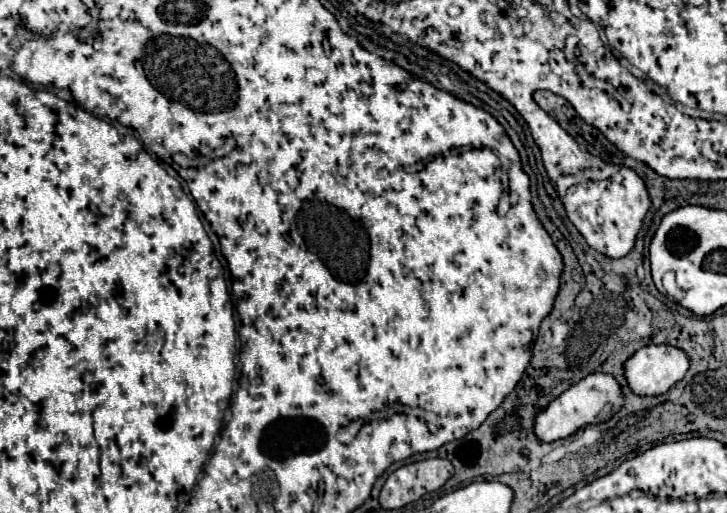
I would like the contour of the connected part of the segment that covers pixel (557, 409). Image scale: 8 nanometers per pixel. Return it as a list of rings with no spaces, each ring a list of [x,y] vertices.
[[[592,373],[592,375],[584,377],[580,383],[566,389],[556,399],[552,399],[552,403],[548,403],[548,407],[544,407],[544,411],[536,413],[534,435],[544,443],[566,439],[568,435],[576,433],[578,429],[582,429],[586,425],[608,421],[622,407],[622,401],[624,399],[622,399],[620,385],[614,381],[612,375]]]

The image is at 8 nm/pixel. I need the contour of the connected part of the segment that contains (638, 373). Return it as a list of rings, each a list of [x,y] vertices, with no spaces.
[[[646,345],[628,363],[624,363],[624,377],[636,395],[662,395],[678,383],[690,363],[682,349],[670,345]]]

